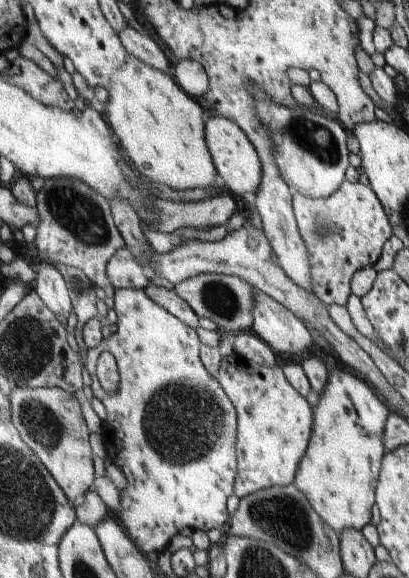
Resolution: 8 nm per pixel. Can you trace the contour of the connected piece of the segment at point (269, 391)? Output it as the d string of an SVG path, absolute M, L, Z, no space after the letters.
M236 354L223 358L217 374L222 388L237 406L238 434L237 457L238 472L235 478L235 496L239 499L250 496L265 488L294 484L301 460L309 448L315 425L314 409L309 400L286 378L283 368L269 367L258 363L251 364Z

